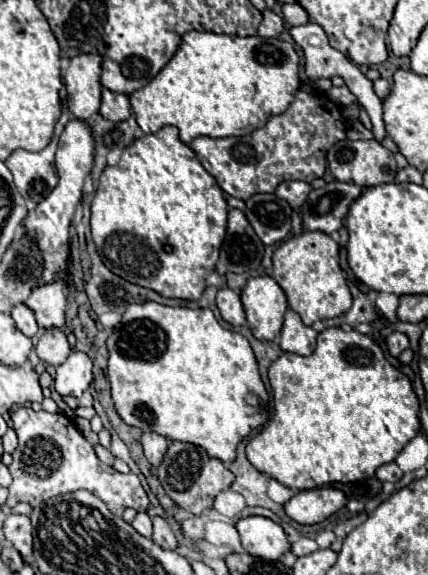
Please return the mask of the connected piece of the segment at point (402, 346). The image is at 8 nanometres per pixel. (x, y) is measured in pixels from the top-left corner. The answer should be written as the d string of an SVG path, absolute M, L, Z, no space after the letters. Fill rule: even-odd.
M392 332L388 338L386 338L386 344L388 344L388 352L392 356L398 356L402 350L406 350L410 346L408 342L408 336L402 334L402 332Z

